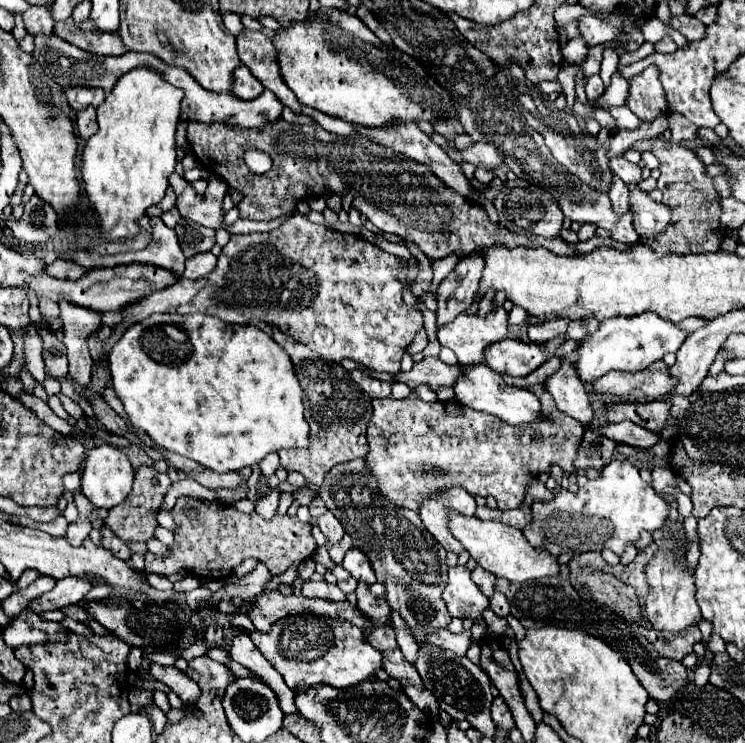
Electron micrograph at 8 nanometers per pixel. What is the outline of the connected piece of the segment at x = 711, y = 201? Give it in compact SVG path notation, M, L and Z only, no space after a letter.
M662 136L652 140L638 140L632 144L636 152L652 152L660 162L660 178L658 190L664 194L664 204L672 208L670 224L666 232L656 234L652 240L642 240L656 254L696 254L696 252L716 252L720 242L724 240L724 230L718 222L720 218L720 200L718 192L712 186L710 176L704 172L704 164L688 150L684 144L674 144L664 140Z

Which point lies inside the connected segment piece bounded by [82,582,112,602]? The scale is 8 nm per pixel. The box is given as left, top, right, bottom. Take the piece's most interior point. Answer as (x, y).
(101, 590)

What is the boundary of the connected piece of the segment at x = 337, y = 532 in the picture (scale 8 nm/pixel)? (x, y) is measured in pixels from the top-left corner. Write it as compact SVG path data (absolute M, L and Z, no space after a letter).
M326 512L322 516L316 518L316 524L320 526L320 530L330 538L330 544L340 542L340 538L344 536L344 528L340 526L340 522L334 518L332 512Z

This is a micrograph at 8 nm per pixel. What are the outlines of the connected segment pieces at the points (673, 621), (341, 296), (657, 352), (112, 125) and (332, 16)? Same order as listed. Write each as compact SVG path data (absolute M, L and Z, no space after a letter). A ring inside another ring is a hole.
M666 520L660 530L652 532L654 544L658 550L654 552L652 560L646 566L646 582L648 582L648 594L646 594L646 618L652 624L652 628L660 632L682 632L690 626L696 626L702 620L700 608L694 600L694 574L686 564L686 552L688 552L688 538L684 534L684 526L680 520Z
M294 214L290 216L280 228L272 232L252 232L252 234L234 234L230 242L222 248L218 256L218 266L214 272L210 272L204 278L188 280L178 278L172 286L166 286L162 290L156 290L144 298L140 298L134 304L124 306L122 310L122 322L114 328L112 336L104 342L104 356L102 360L94 362L92 366L92 382L80 392L84 400L90 400L90 396L100 396L106 388L106 382L110 380L108 370L108 352L112 346L120 340L124 330L156 312L178 312L178 314L192 314L192 312L204 312L210 316L218 316L220 308L234 308L234 320L236 324L248 324L254 318L262 318L266 312L266 322L274 326L282 326L282 332L296 342L316 350L322 358L340 362L342 358L350 358L358 364L364 364L366 368L378 370L378 372L400 372L400 360L406 352L408 344L414 340L416 332L424 328L422 312L418 308L410 308L402 300L402 282L398 282L396 274L404 266L404 260L398 256L392 256L380 248L376 248L372 242L342 234L318 224L312 224L306 216Z
M640 314L636 318L612 318L608 322L602 322L592 336L588 336L576 346L578 360L574 368L584 384L598 380L610 370L638 372L650 366L652 362L662 360L664 354L676 352L686 336L688 334L684 334L684 330L676 330L676 324L656 318L656 314Z
M132 70L120 78L120 82L112 88L106 100L98 108L98 126L100 130L86 142L82 150L82 182L84 192L88 196L90 208L96 212L100 220L100 238L106 242L122 242L130 240L140 232L138 220L146 214L146 210L154 204L160 204L164 192L168 188L168 174L176 166L176 124L180 120L180 102L184 92L176 90L176 86L168 86L160 74L152 74L152 70Z
M320 6L316 12L308 12L302 24L296 22L288 24L286 28L280 28L274 34L272 44L278 52L278 66L284 84L296 94L296 98L304 106L316 108L328 116L360 126L388 126L388 122L418 120L436 122L456 116L450 96L440 88L440 84L430 74L426 74L426 70L414 58L382 44L358 16L352 16L344 10ZM380 60L384 60L386 66L378 68Z

